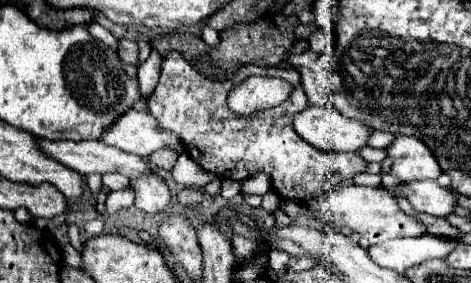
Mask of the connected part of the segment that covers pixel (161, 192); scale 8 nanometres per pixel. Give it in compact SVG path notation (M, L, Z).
M145 174L145 178L133 178L131 190L135 192L135 206L145 212L163 212L169 204L169 188L159 174Z

